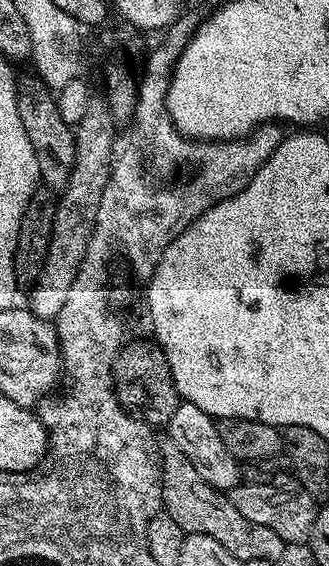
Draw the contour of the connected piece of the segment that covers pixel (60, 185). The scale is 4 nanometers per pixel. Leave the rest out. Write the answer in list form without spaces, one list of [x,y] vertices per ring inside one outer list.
[[[37,76],[19,77],[16,108],[20,108],[20,124],[24,124],[24,132],[28,132],[28,140],[32,140],[32,152],[36,152],[36,168],[41,185],[47,190],[61,192],[72,176],[76,140],[72,127],[60,116],[55,91],[50,90]]]

